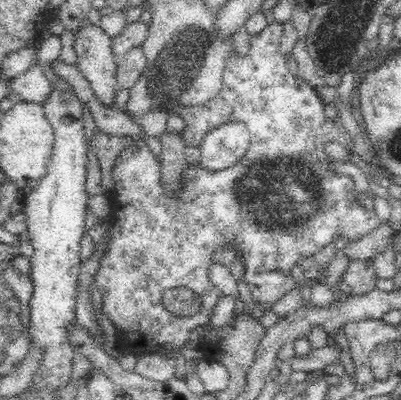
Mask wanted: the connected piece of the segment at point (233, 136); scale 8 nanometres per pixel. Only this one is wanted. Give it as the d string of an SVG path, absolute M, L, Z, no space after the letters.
M229 122L212 129L200 145L198 166L218 173L235 165L250 144L250 131L241 122Z

